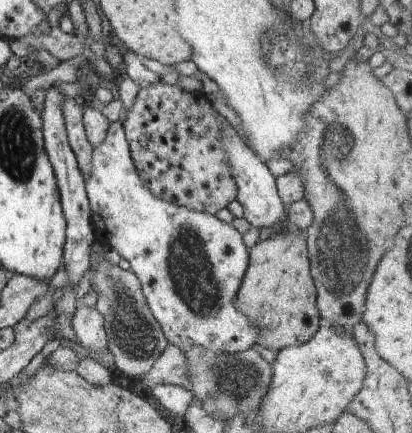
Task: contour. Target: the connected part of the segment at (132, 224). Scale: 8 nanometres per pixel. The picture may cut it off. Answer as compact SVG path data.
M120 121L109 124L104 140L92 147L90 173L83 177L95 241L104 249L114 249L128 262L130 272L140 283L142 297L167 343L183 349L198 345L213 353L246 351L256 343L258 329L234 307L234 295L248 265L248 253L241 234L214 215L188 210L152 195L138 178L123 129Z

